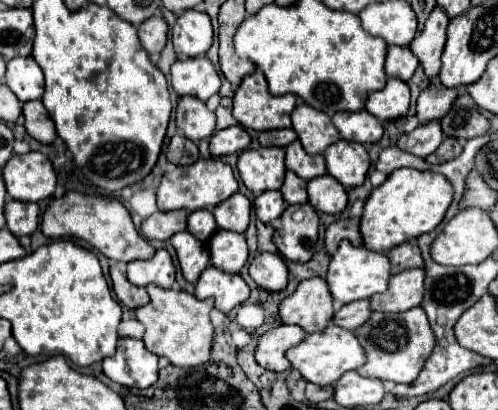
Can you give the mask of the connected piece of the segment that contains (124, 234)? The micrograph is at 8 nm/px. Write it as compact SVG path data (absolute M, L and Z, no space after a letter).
M71 190L63 198L53 198L43 212L41 230L47 238L79 238L89 242L95 250L117 262L145 260L155 254L155 248L135 230L129 210L119 200L107 200L101 196L87 196Z

